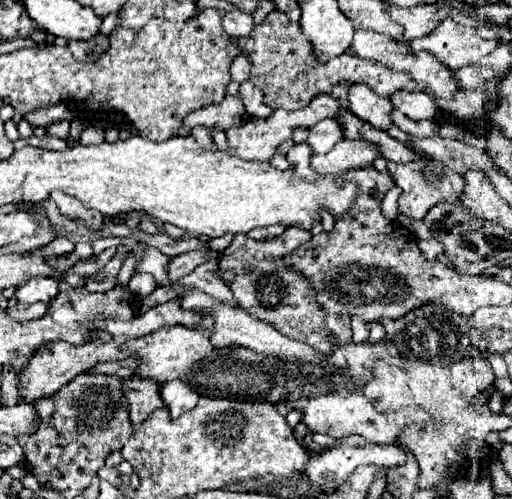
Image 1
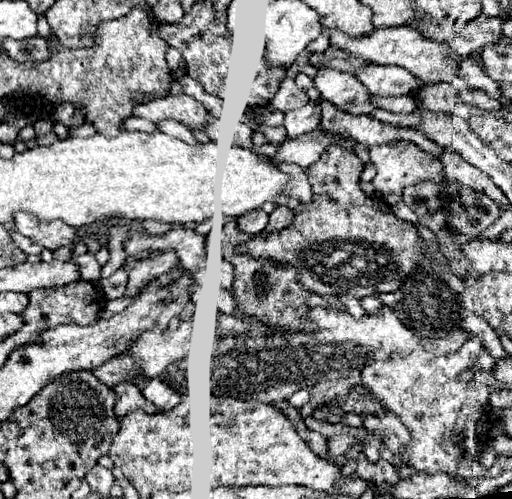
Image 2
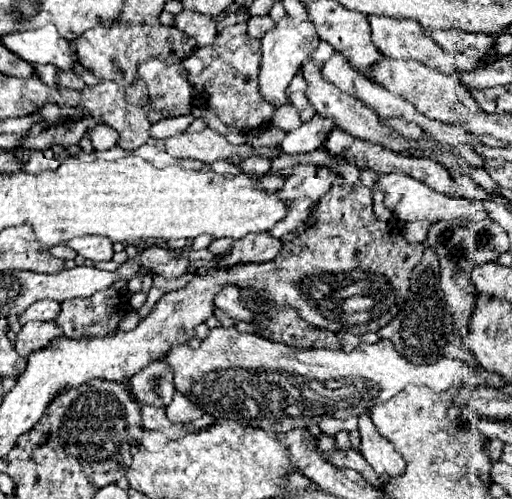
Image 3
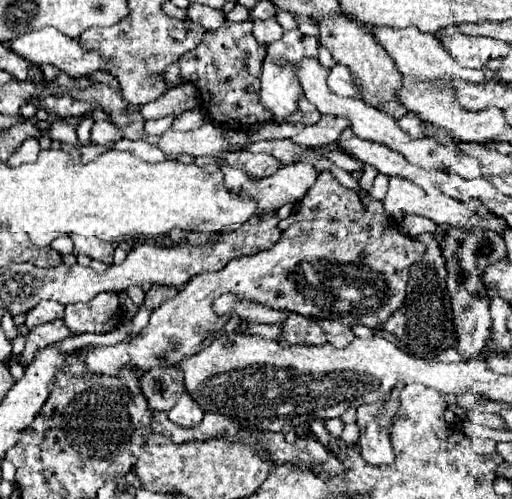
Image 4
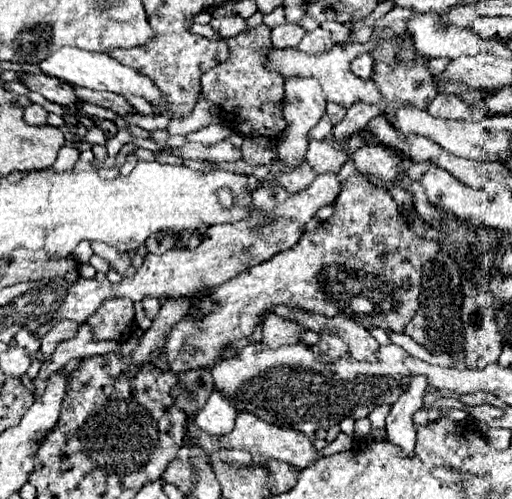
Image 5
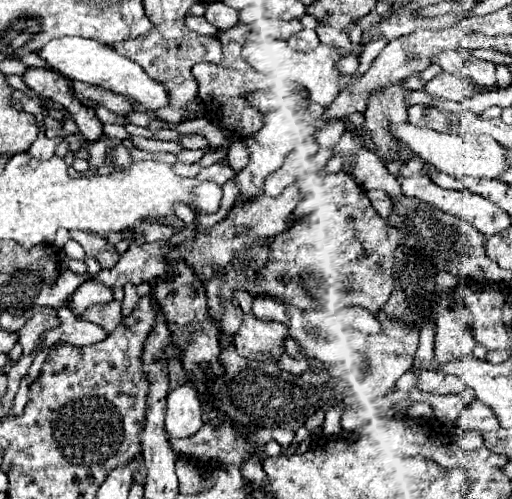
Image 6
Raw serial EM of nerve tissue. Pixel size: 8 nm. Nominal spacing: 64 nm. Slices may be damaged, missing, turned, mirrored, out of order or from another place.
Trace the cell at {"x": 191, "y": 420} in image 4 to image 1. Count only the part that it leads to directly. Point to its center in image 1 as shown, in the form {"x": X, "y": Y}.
{"x": 179, "y": 398}

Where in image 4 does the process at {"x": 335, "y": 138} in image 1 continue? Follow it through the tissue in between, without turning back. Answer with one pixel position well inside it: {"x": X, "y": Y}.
{"x": 327, "y": 131}

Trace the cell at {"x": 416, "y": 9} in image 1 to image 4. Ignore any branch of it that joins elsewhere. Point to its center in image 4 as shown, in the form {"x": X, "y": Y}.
{"x": 412, "y": 52}

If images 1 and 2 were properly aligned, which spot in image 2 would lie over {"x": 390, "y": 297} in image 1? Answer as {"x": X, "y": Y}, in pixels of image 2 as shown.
{"x": 384, "y": 275}

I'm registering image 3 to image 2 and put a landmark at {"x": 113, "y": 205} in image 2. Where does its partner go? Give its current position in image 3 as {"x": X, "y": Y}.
{"x": 141, "y": 221}

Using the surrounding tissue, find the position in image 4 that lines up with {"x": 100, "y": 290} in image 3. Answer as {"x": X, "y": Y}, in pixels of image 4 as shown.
{"x": 100, "y": 293}

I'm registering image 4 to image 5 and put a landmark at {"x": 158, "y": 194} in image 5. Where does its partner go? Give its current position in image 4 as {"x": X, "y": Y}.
{"x": 129, "y": 187}

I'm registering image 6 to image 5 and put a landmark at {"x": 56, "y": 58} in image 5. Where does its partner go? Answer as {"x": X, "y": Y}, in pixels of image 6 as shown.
{"x": 48, "y": 45}

